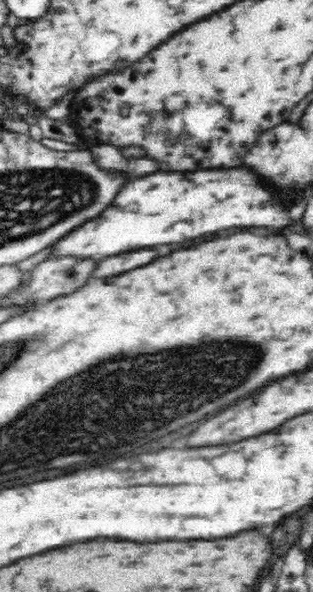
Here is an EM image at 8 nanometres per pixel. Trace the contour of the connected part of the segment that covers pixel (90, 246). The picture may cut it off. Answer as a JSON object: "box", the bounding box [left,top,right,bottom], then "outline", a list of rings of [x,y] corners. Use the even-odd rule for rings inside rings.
{"box":[48,169,288,259],"outline":[[[248,169],[198,171],[198,173],[164,173],[156,171],[146,177],[128,181],[116,193],[110,207],[98,217],[84,221],[68,231],[52,247],[48,259],[82,257],[102,259],[152,247],[158,243],[180,243],[204,233],[212,233],[230,225],[272,225],[284,227],[288,217],[284,209],[262,189]]]}

